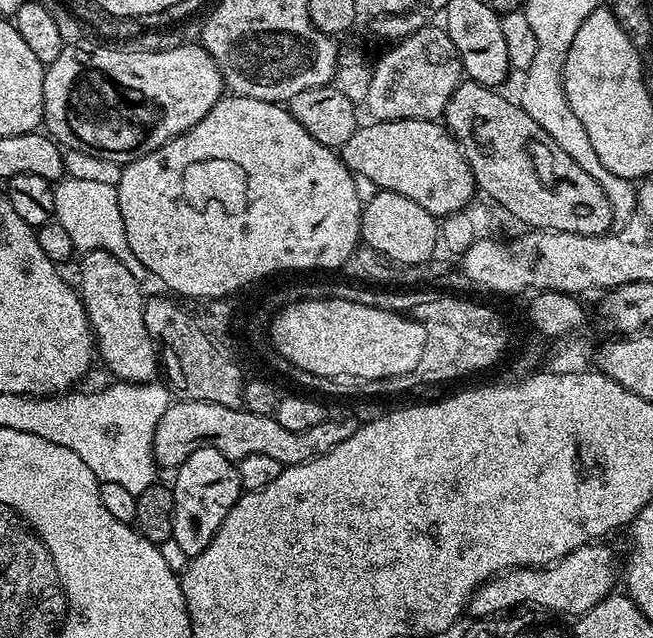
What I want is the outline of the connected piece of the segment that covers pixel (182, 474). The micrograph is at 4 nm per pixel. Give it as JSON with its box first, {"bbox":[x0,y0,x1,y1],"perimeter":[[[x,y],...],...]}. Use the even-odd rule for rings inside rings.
{"bbox":[171,448,242,558],"perimeter":[[[196,448],[175,469],[176,481],[171,481],[174,498],[172,515],[172,539],[182,546],[188,558],[196,556],[214,538],[222,526],[226,514],[236,504],[242,494],[240,470],[233,461],[226,459],[213,448]]]}

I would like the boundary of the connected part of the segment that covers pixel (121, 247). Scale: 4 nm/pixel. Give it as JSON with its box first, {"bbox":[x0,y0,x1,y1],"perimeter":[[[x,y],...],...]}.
{"bbox":[52,179,166,298],"perimeter":[[[61,179],[54,188],[52,210],[55,219],[62,226],[62,230],[66,230],[66,234],[70,234],[70,242],[74,242],[76,248],[80,244],[104,244],[102,250],[106,251],[112,248],[110,254],[114,254],[114,258],[118,258],[118,262],[122,262],[122,266],[128,264],[126,270],[130,270],[130,274],[134,274],[134,278],[140,283],[140,293],[145,298],[165,295],[166,289],[162,278],[158,278],[158,274],[154,274],[154,270],[146,270],[146,266],[142,266],[142,262],[136,264],[137,260],[132,260],[132,256],[128,256],[130,242],[126,242],[126,226],[122,222],[122,214],[118,210],[115,187],[101,182]]]}

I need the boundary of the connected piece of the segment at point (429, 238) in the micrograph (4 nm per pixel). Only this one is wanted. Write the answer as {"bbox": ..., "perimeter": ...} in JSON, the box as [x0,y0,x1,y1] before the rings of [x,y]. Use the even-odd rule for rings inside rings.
{"bbox":[360,190,438,265],"perimeter":[[[380,190],[375,194],[377,196],[369,204],[365,203],[360,213],[363,243],[380,252],[383,257],[393,261],[402,260],[405,265],[426,263],[427,260],[433,259],[437,255],[436,246],[438,248],[437,217],[422,210],[418,202],[410,202],[410,198],[397,192]]]}

